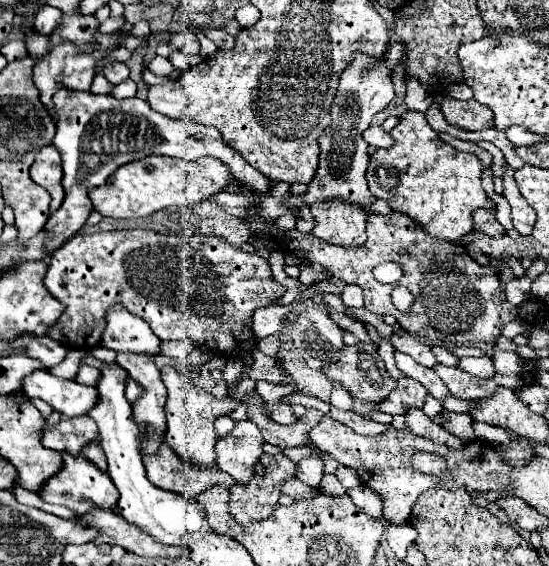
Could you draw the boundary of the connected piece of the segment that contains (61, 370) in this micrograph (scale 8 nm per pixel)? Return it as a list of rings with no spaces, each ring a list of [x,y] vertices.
[[[69,350],[65,362],[53,366],[51,374],[57,376],[57,378],[63,378],[63,380],[73,380],[77,370],[79,370],[79,366],[81,366],[81,358],[83,356],[85,356],[85,352],[81,352],[81,350]]]

